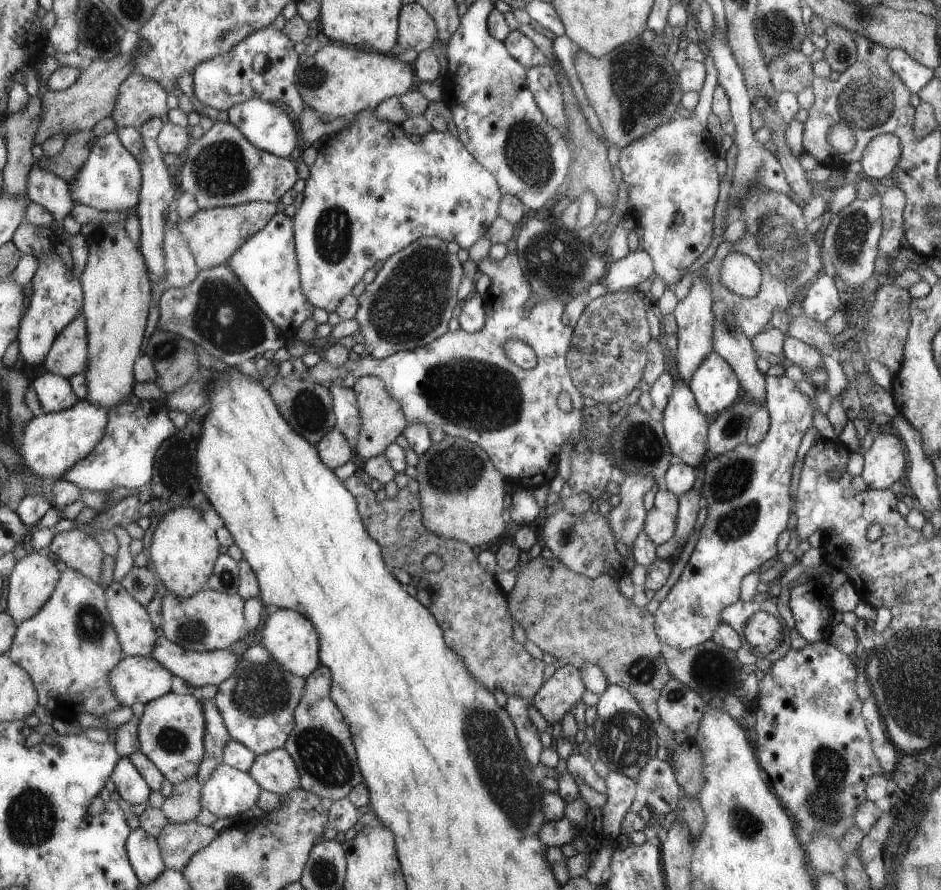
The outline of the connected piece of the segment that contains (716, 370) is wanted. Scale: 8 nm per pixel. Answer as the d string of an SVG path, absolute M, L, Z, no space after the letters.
M713 350L694 370L687 384L699 412L710 419L737 400L739 385L729 363Z

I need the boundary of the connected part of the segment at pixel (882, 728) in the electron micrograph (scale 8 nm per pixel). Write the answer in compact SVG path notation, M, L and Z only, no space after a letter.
M872 694L862 701L861 716L867 722L874 753L882 767L883 774L886 776L886 772L891 772L895 762L897 762L897 752L895 752L895 748L891 744L886 722L883 722L878 704L875 704L875 697Z

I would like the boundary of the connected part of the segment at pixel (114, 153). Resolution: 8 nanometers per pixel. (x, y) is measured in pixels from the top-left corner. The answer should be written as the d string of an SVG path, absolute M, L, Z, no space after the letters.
M115 131L96 138L75 182L70 184L71 194L75 202L100 211L129 213L139 204L143 181L144 174L138 158L127 150L119 133Z

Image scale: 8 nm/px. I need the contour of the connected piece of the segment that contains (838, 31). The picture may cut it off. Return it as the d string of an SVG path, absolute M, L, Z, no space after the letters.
M830 24L824 35L827 44L822 49L822 59L829 64L830 70L843 72L856 59L853 34L846 28Z

